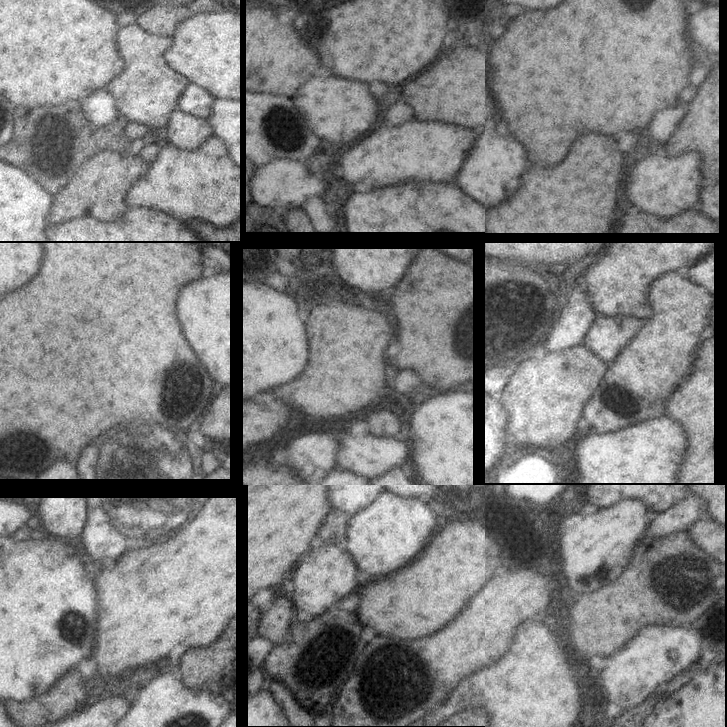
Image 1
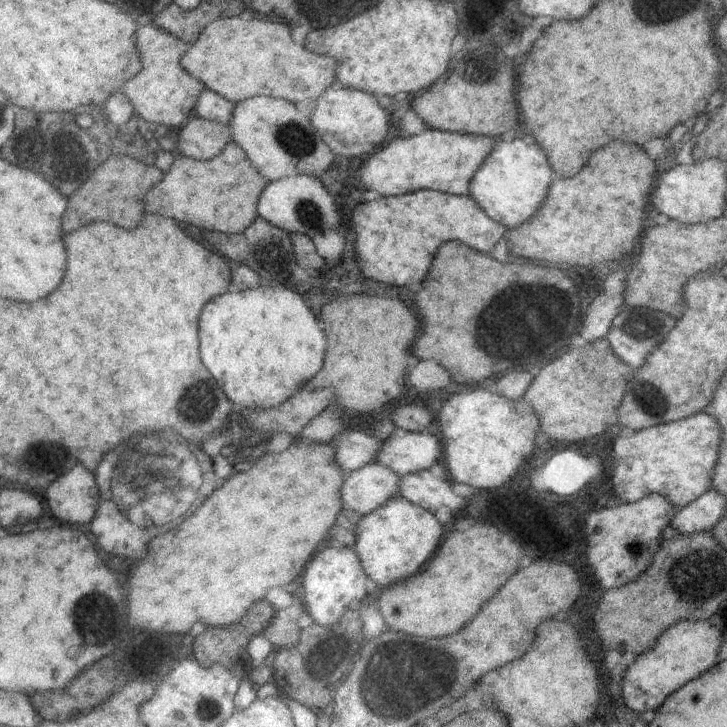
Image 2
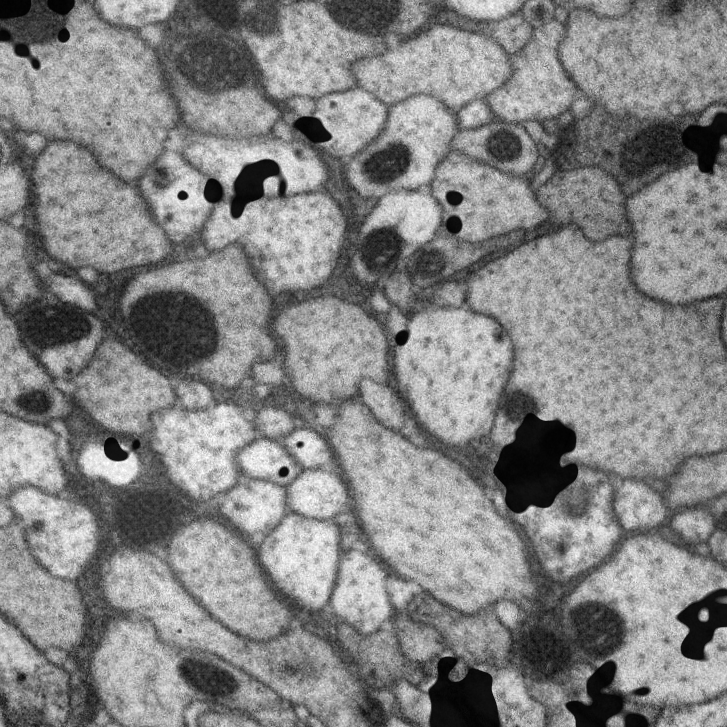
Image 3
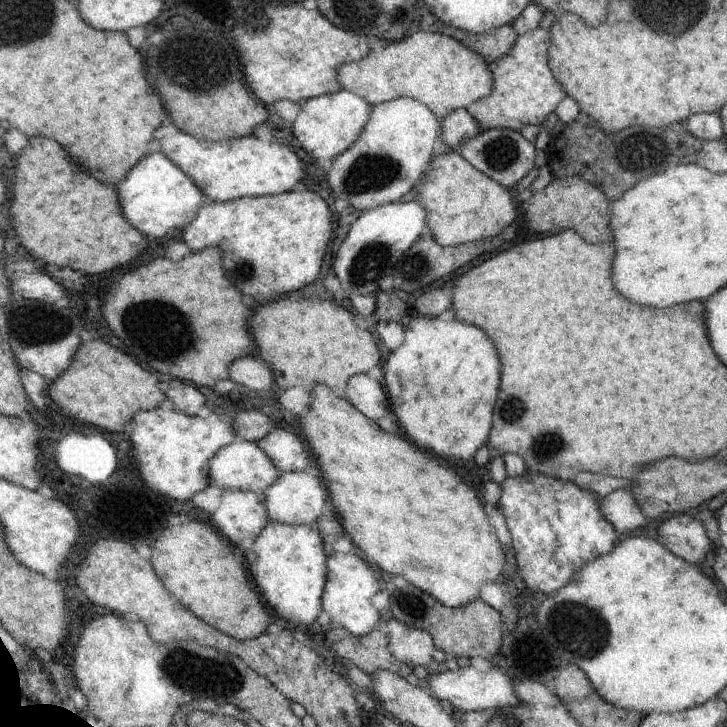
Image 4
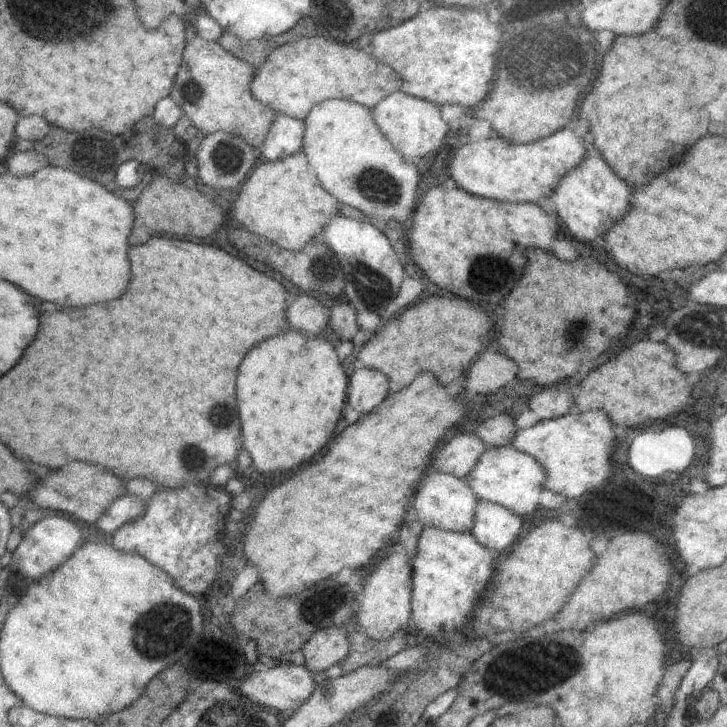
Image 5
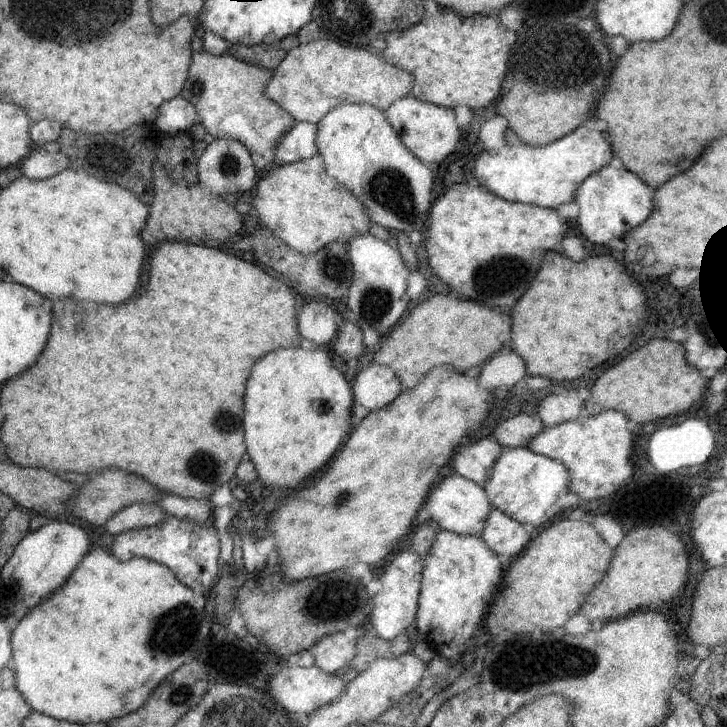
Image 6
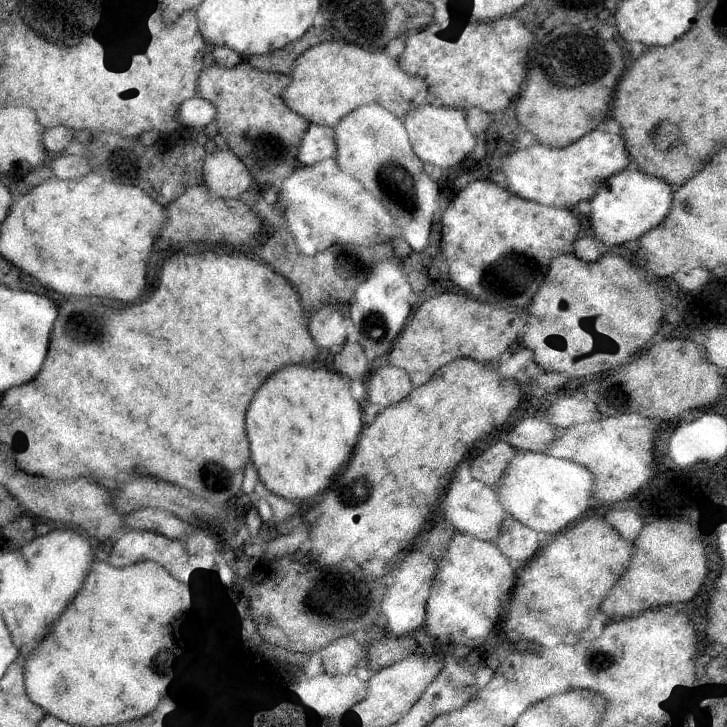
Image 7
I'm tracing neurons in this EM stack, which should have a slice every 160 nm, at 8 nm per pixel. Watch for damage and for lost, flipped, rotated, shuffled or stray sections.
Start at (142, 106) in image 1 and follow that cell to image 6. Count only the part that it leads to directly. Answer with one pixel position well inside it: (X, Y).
(230, 101)

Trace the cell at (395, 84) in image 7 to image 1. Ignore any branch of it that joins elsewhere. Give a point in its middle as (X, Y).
(233, 57)

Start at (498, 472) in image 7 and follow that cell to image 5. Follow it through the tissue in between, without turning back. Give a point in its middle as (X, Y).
(459, 455)

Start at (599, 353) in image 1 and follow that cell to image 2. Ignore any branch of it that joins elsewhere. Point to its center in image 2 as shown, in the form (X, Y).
(635, 332)

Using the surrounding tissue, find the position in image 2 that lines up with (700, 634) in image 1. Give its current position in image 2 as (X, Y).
(703, 634)

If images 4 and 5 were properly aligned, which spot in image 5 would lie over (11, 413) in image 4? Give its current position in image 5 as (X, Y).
(715, 413)

